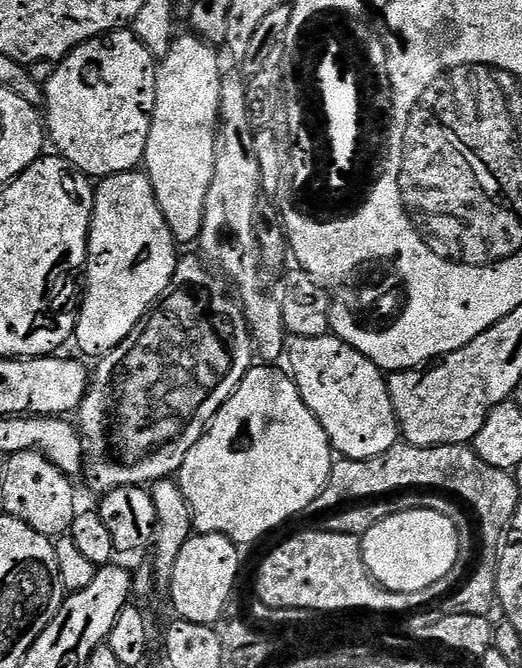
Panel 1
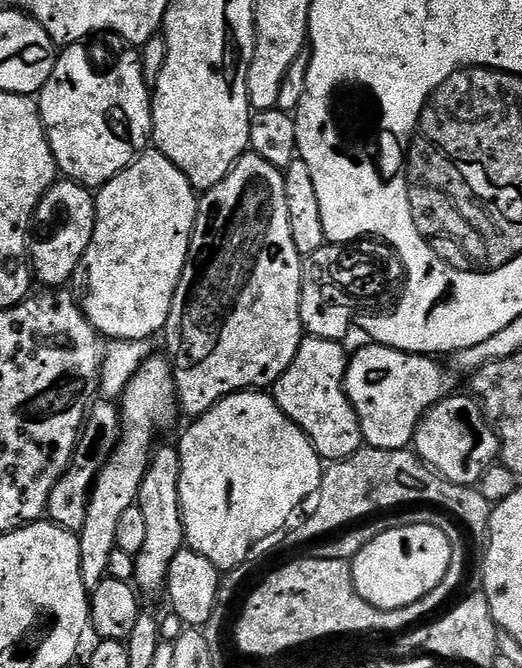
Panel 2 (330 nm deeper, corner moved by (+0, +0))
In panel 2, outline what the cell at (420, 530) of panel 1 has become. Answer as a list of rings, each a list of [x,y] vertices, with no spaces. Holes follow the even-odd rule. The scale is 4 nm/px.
[[[415,524],[380,532],[362,546],[358,555],[351,557],[354,590],[370,606],[387,612],[410,606],[446,578],[451,549],[446,534],[434,526]]]

